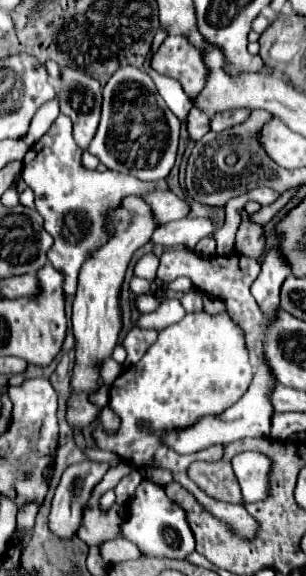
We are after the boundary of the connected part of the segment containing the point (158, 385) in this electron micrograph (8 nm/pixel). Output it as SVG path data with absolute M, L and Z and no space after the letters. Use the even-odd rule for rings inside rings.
M207 312L187 314L181 322L161 330L159 338L147 350L147 354L135 366L119 374L117 380L111 384L109 408L119 416L121 426L115 434L109 434L103 432L103 428L97 424L97 428L93 430L93 440L97 448L119 456L123 454L121 458L133 462L137 468L169 466L169 470L177 474L175 480L187 490L193 490L205 510L217 514L217 518L225 520L243 538L251 538L257 530L257 522L249 518L245 506L219 502L209 497L187 474L189 466L197 460L219 462L223 458L223 446L213 446L199 454L179 456L173 454L173 450L165 450L165 446L159 446L157 442L157 434L161 430L187 428L191 426L191 422L197 422L205 414L217 414L233 406L247 392L251 380L253 370L239 326L233 324L233 320L225 312L217 316L209 316ZM139 422L145 422L147 428L155 430L155 434L151 436L139 426Z

